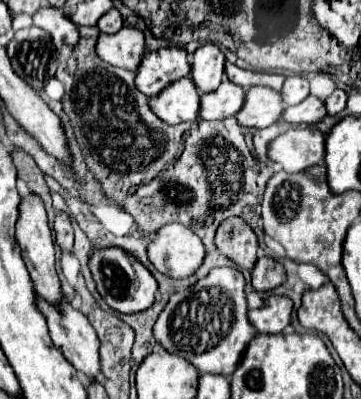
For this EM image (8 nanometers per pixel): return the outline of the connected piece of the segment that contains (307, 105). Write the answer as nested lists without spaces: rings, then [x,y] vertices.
[[[307,96],[297,106],[289,106],[283,110],[283,120],[289,124],[317,124],[327,114],[323,100],[315,96]]]

